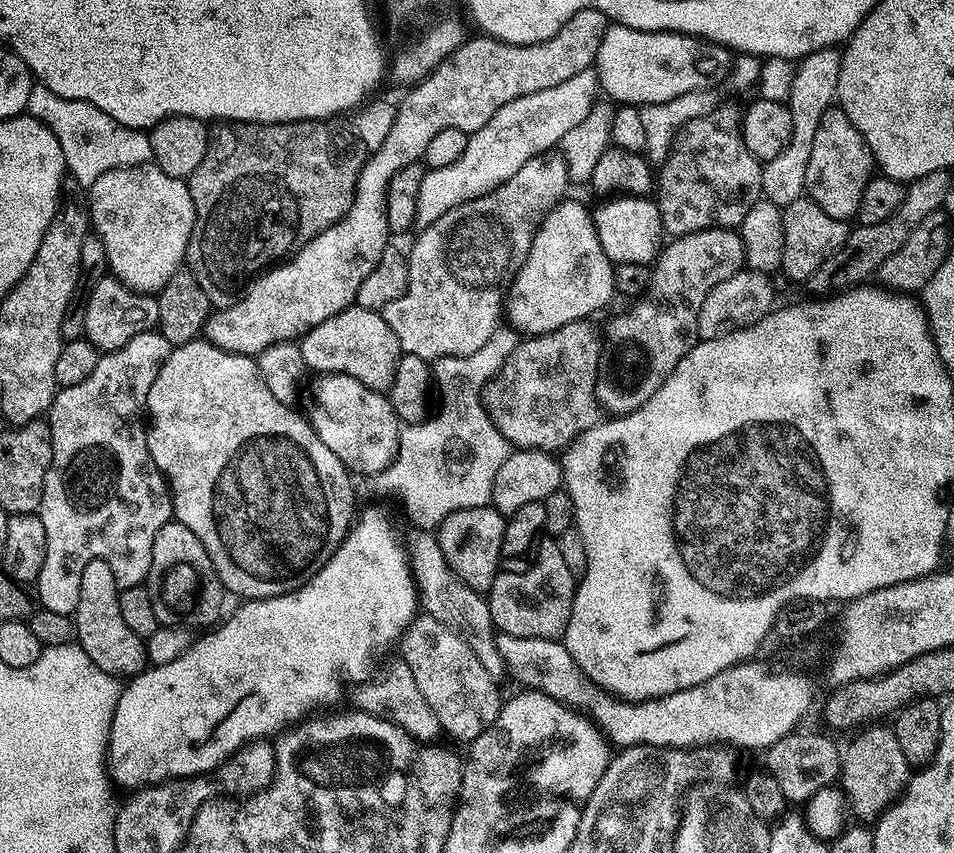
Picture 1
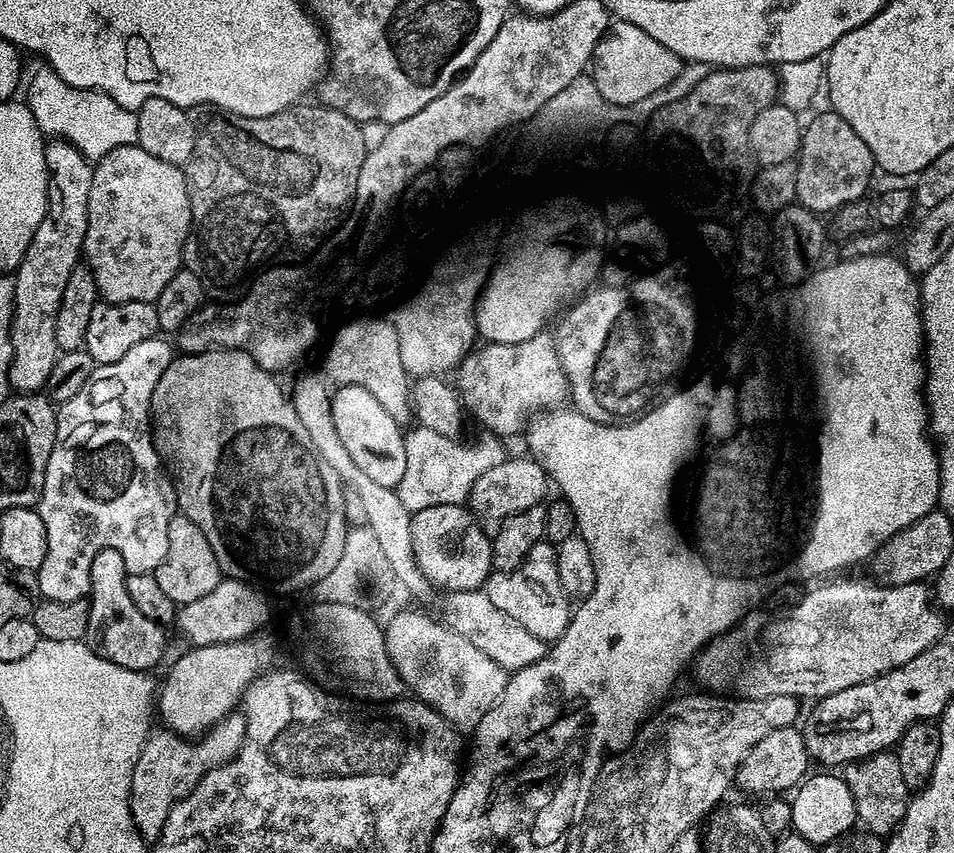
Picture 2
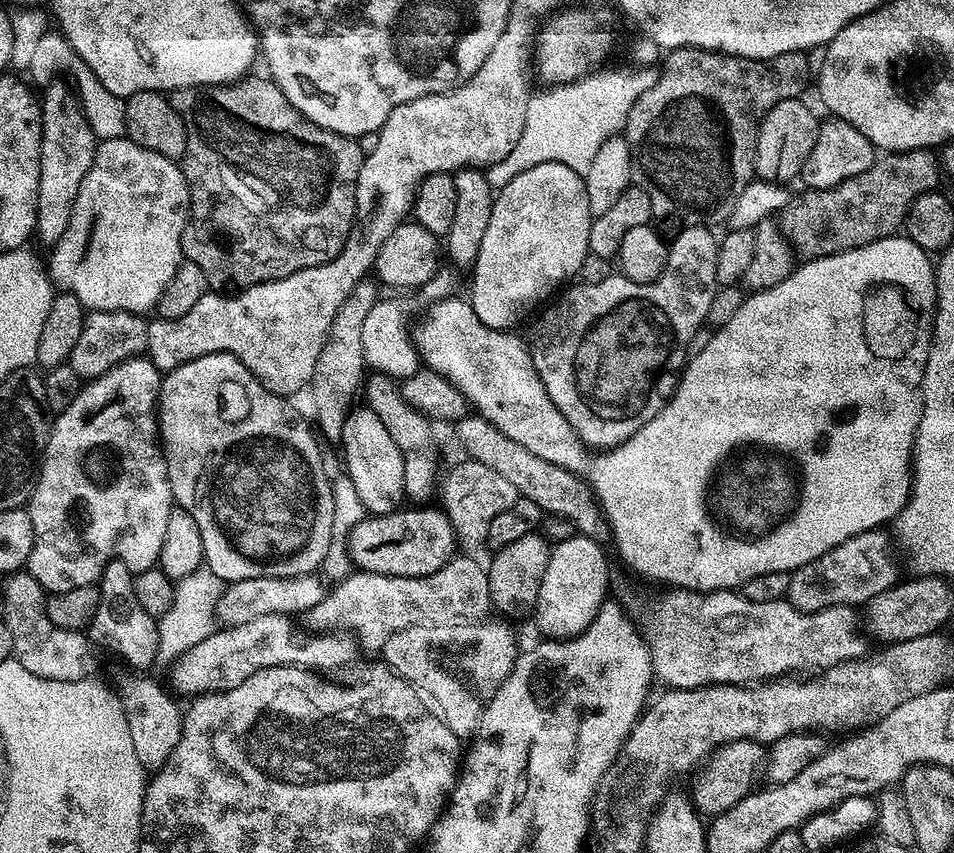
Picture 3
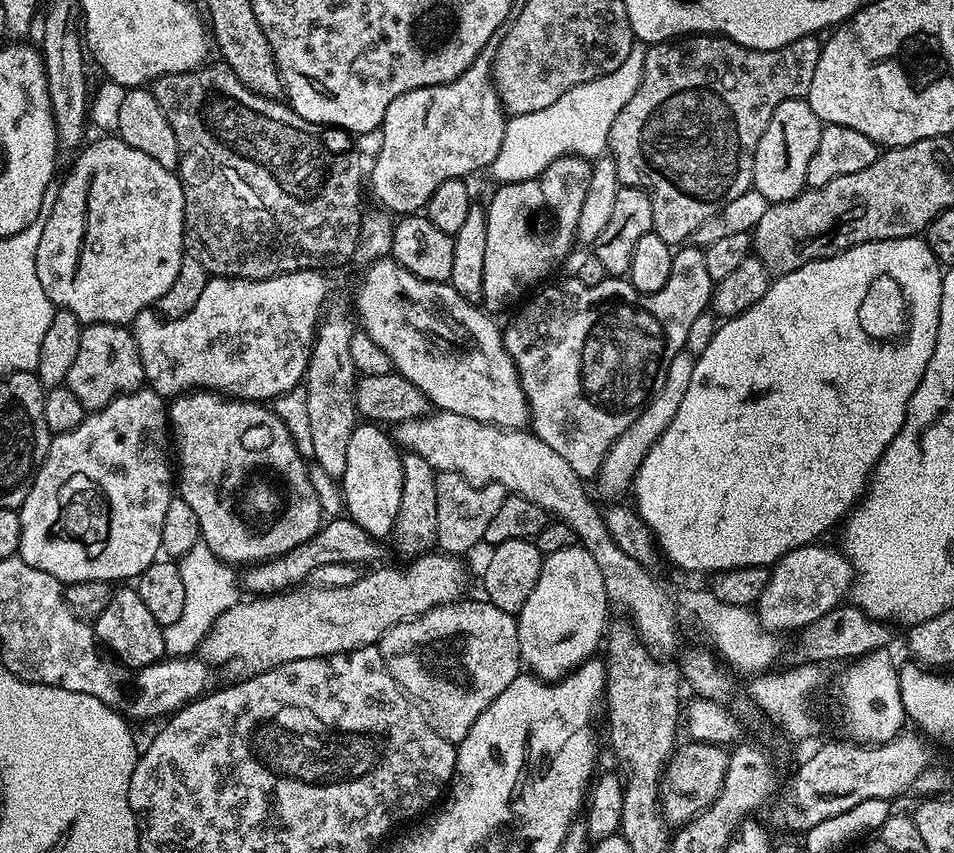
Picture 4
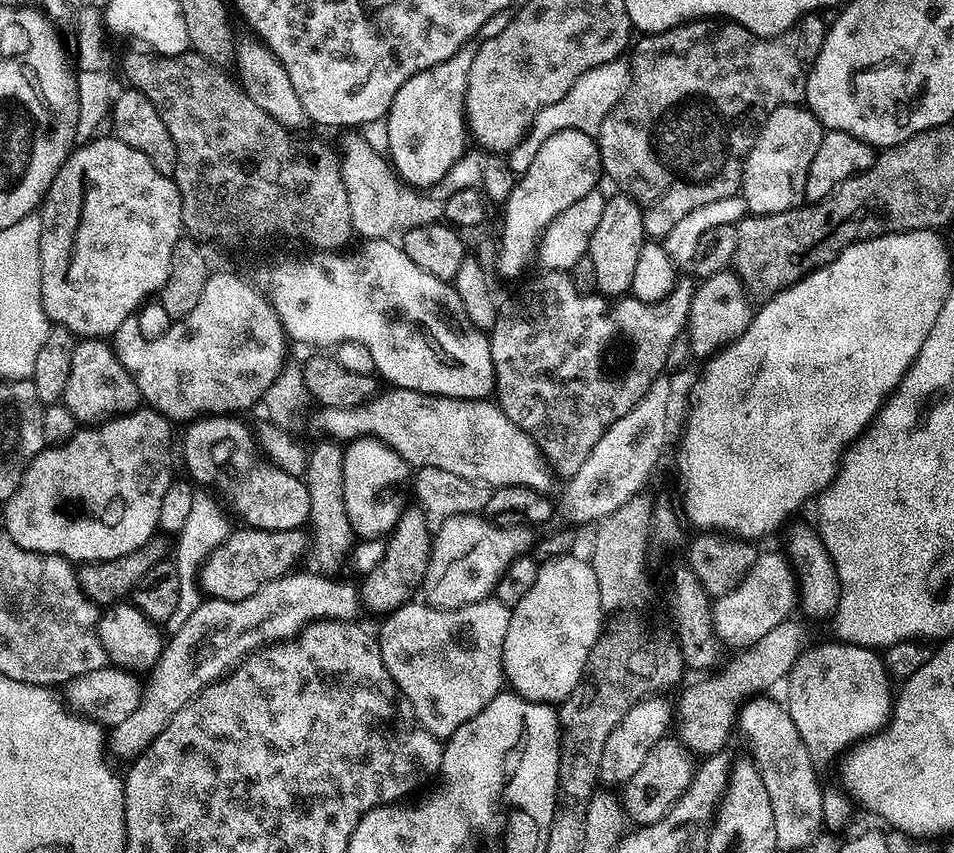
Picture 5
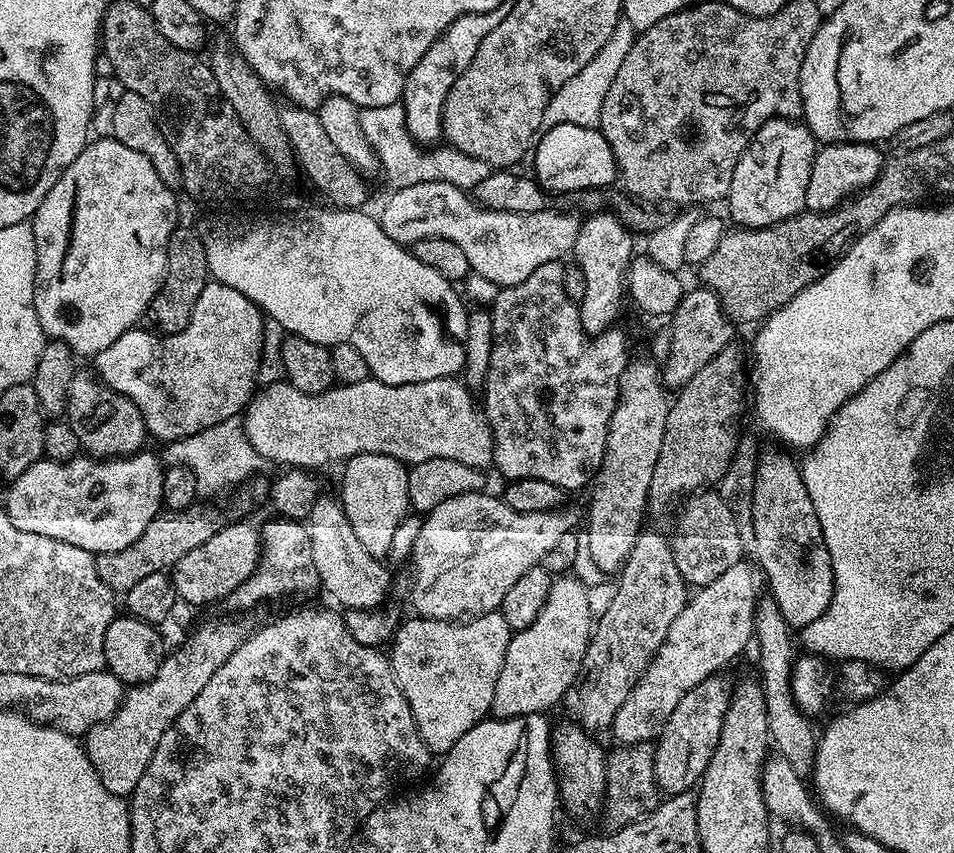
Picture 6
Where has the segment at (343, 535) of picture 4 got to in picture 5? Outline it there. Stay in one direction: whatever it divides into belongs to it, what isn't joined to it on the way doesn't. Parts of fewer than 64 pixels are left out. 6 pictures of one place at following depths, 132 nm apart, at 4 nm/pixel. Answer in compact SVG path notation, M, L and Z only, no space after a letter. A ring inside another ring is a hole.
M243 527L242 532L233 531L231 535L229 535L228 539L224 544L220 545L217 550L215 550L211 557L209 557L203 565L203 568L200 573L200 580L202 583L202 588L205 593L209 597L215 598L217 600L241 600L242 598L250 598L254 594L258 594L258 590L262 590L262 586L266 586L266 582L274 582L278 578L282 578L283 576L289 575L297 567L296 564L300 559L304 556L304 551L309 551L310 548L310 536L304 528L295 528L294 530L282 530L281 532L266 532L260 528L249 528Z

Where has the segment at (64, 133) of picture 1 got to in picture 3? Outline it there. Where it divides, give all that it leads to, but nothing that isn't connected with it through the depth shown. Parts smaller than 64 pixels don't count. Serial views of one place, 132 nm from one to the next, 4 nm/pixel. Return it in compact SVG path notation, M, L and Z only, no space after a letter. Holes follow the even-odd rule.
M47 30L42 35L26 72L29 77L32 76L33 81L31 80L31 83L33 85L47 86L59 81L61 78L67 81L79 101L80 108L84 111L86 122L90 122L90 130L94 130L97 141L125 135L125 97L118 94L110 94L110 90L106 90L106 86L102 86L102 82L98 82L94 70L90 70L90 66L86 66L86 62L82 62L82 58L78 58L76 51L72 49L68 40L60 35L59 31Z

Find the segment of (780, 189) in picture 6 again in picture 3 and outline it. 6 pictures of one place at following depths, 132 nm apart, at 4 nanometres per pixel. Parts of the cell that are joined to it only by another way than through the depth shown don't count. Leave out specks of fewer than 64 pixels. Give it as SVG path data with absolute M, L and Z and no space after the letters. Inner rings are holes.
M803 99L783 100L764 115L758 130L756 143L755 175L761 180L789 182L801 175L806 158L810 158L810 150L814 150L814 142L818 138L821 121L804 105Z

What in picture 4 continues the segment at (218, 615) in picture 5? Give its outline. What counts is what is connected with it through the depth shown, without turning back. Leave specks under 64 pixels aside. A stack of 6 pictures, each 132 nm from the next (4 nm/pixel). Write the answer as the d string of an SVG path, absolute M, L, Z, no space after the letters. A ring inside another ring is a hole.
M432 550L423 556L415 557L408 569L380 568L377 572L361 575L353 585L326 588L319 586L300 586L295 590L284 590L279 594L268 594L263 598L248 598L227 609L216 621L201 641L198 652L209 665L232 664L244 660L248 670L277 668L279 664L294 662L302 658L329 656L335 652L353 652L356 648L375 645L398 622L420 616L432 608L443 604L455 604L465 595L468 572L463 559L440 550Z

